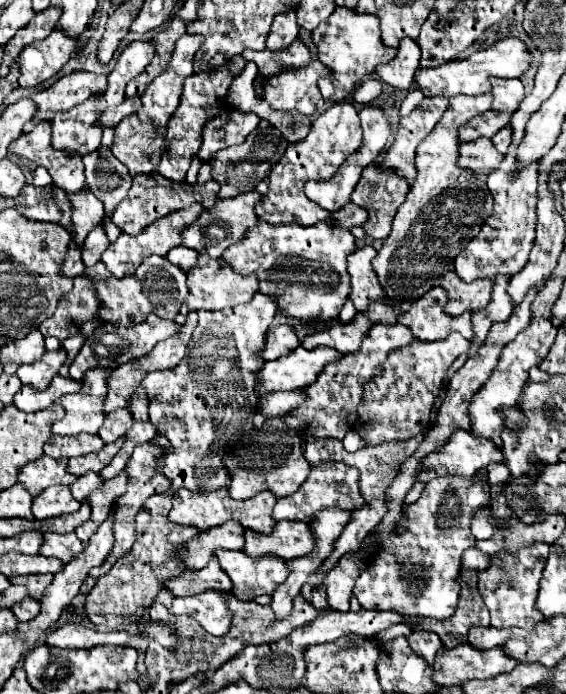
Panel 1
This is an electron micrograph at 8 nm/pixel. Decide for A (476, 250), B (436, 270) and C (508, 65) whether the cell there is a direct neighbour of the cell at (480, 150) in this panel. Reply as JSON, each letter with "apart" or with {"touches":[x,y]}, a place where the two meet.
{"A":{"touches":[497,168]},"B":{"touches":[463,168]},"C":"apart"}

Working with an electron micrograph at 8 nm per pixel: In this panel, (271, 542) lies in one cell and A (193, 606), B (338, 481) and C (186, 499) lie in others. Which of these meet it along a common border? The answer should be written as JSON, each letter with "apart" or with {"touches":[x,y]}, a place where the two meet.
{"A":"apart","B":{"touches":[292,521]},"C":{"touches":[261,532]}}

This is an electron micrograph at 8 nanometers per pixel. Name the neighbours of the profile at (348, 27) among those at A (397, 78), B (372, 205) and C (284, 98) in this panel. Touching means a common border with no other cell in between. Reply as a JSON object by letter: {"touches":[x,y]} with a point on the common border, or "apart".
{"A":{"touches":[386,62]},"B":"apart","C":{"touches":[322,77]}}

